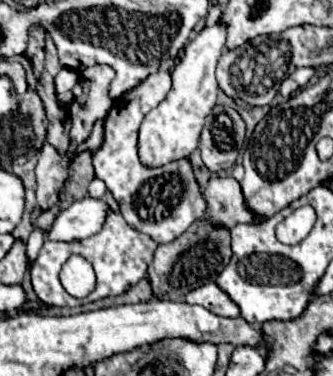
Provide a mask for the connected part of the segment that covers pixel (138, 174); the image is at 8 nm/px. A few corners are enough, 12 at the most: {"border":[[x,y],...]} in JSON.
{"border":[[156,72],[114,100],[96,176],[158,244],[204,218],[188,160],[146,168],[138,124],[166,98]]}

